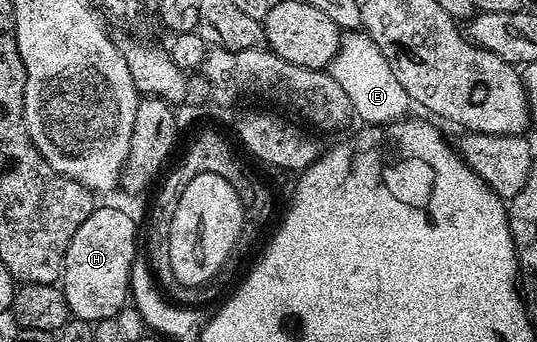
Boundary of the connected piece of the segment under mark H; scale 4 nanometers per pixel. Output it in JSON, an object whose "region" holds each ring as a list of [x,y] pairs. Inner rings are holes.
{"region":[[[95,206],[94,211],[76,229],[62,261],[60,290],[71,316],[78,319],[113,320],[127,306],[130,292],[130,270],[134,248],[134,219],[118,207]]]}

